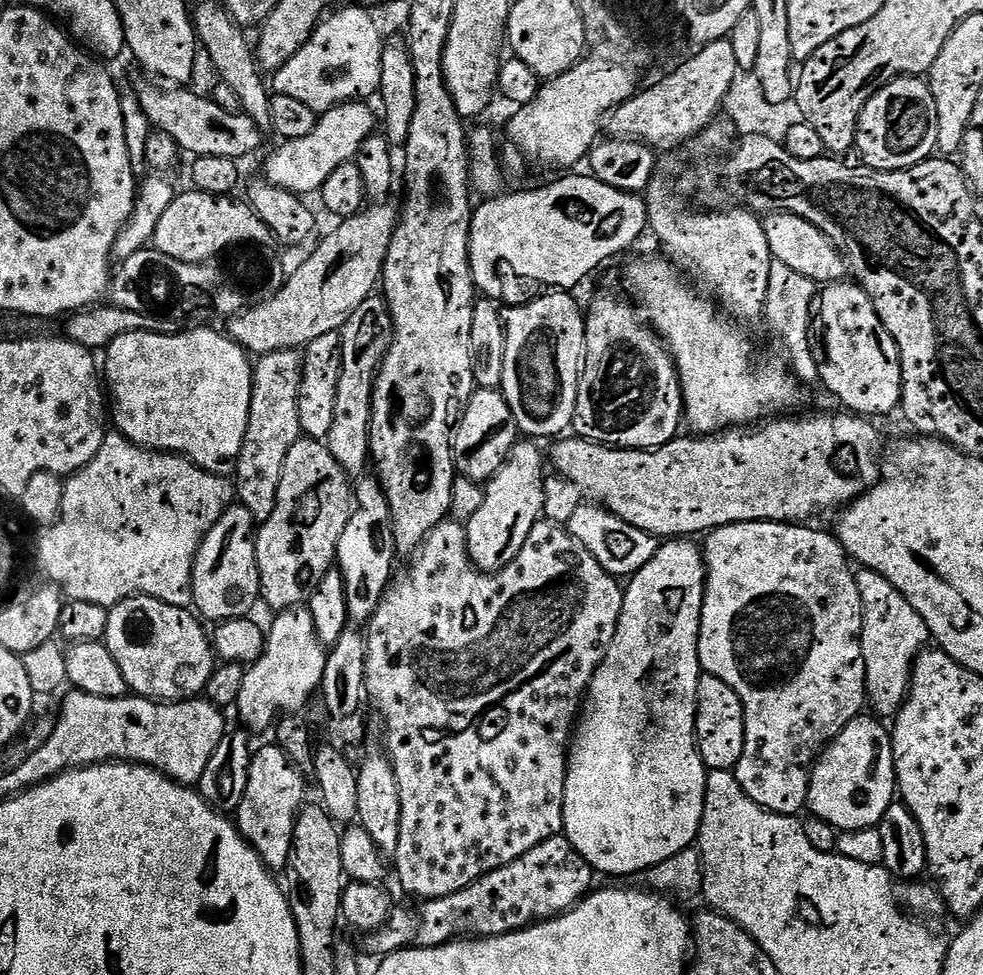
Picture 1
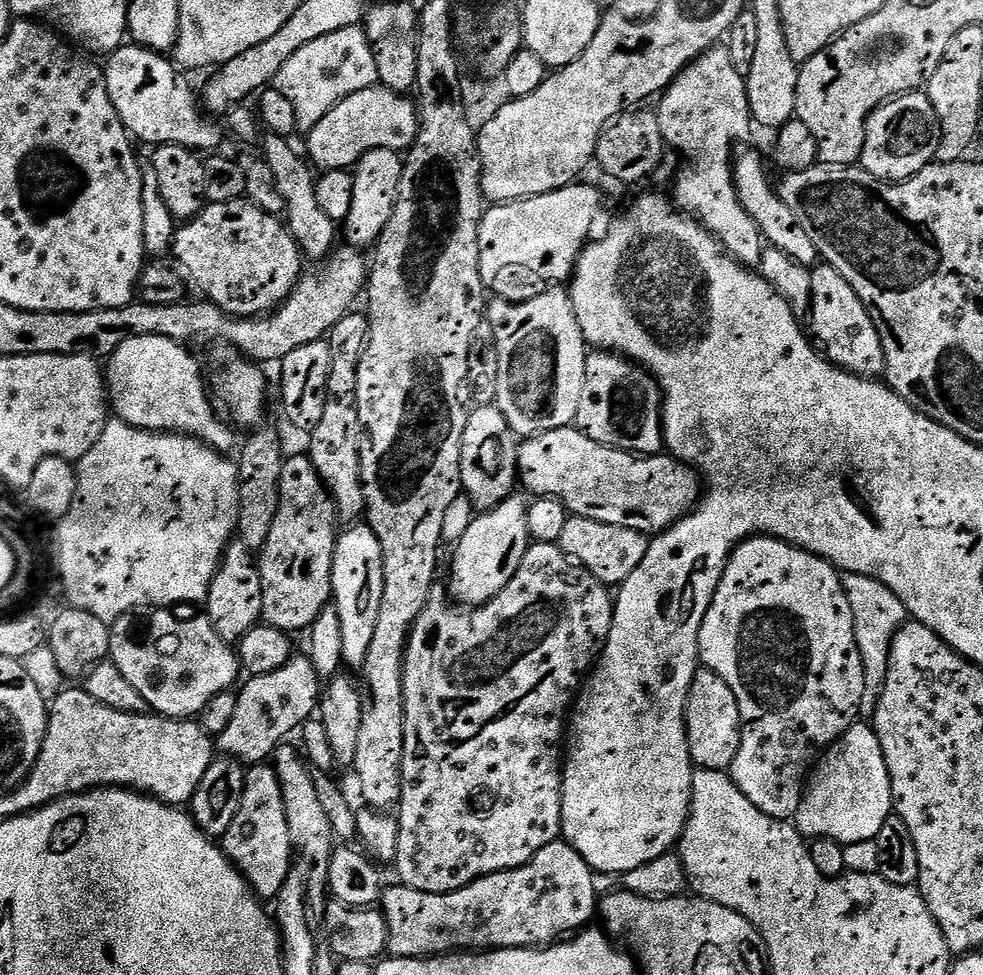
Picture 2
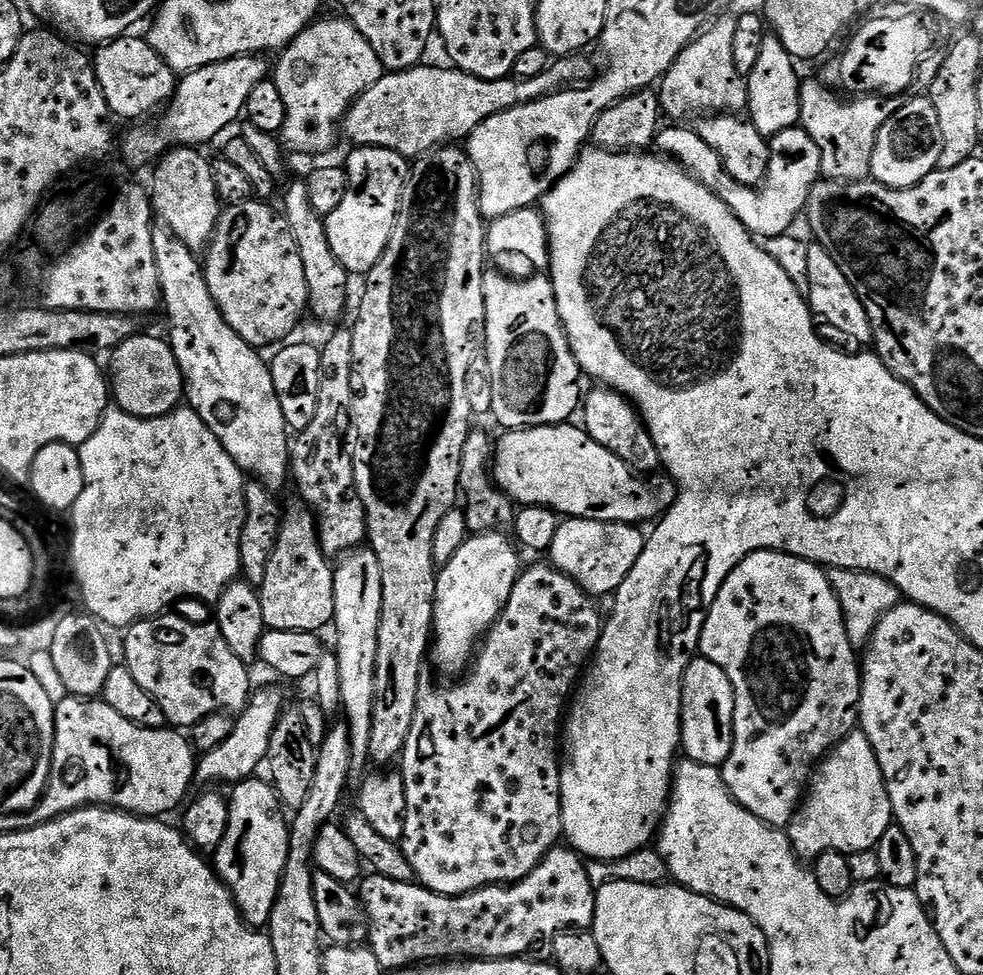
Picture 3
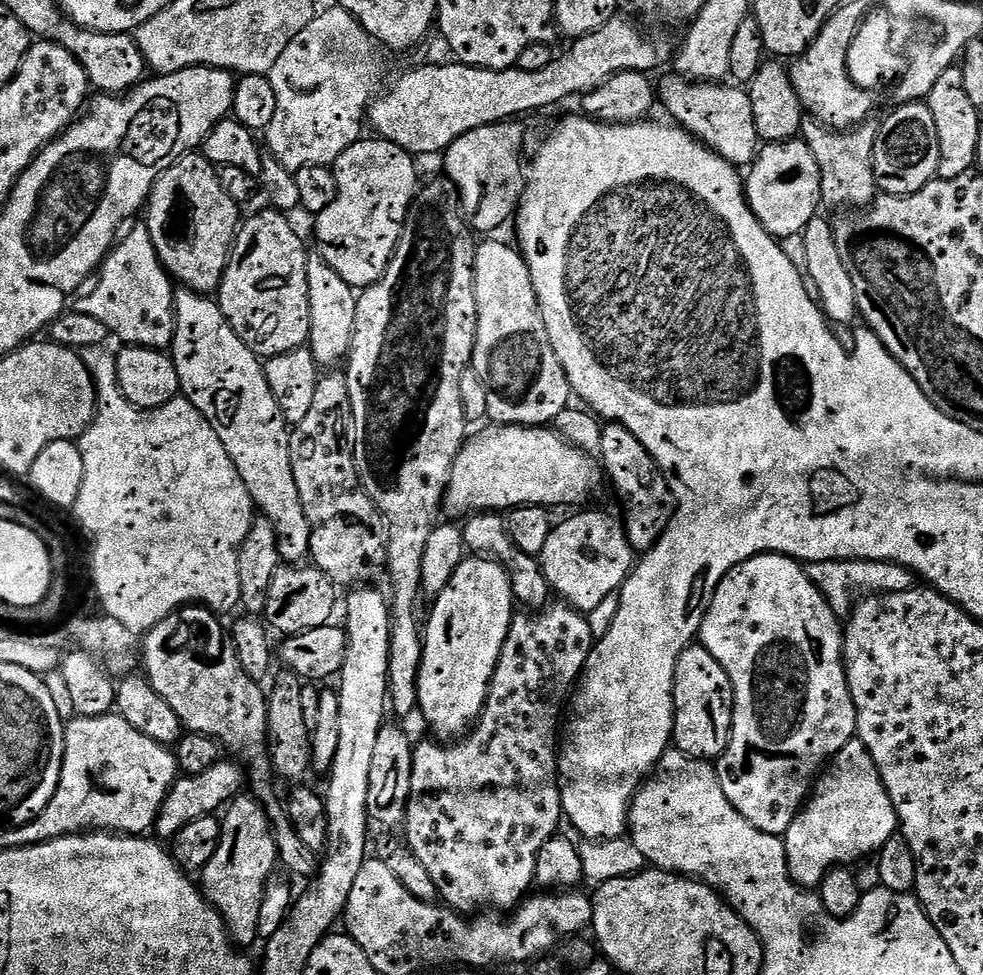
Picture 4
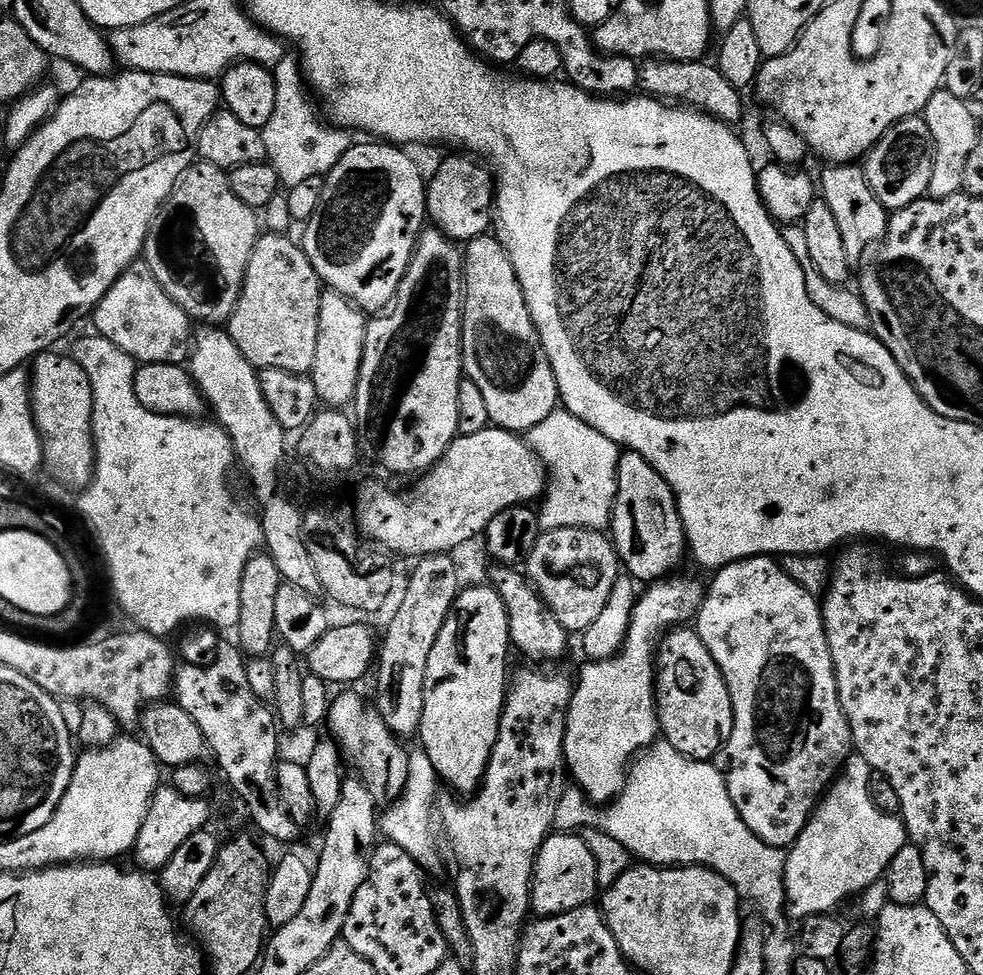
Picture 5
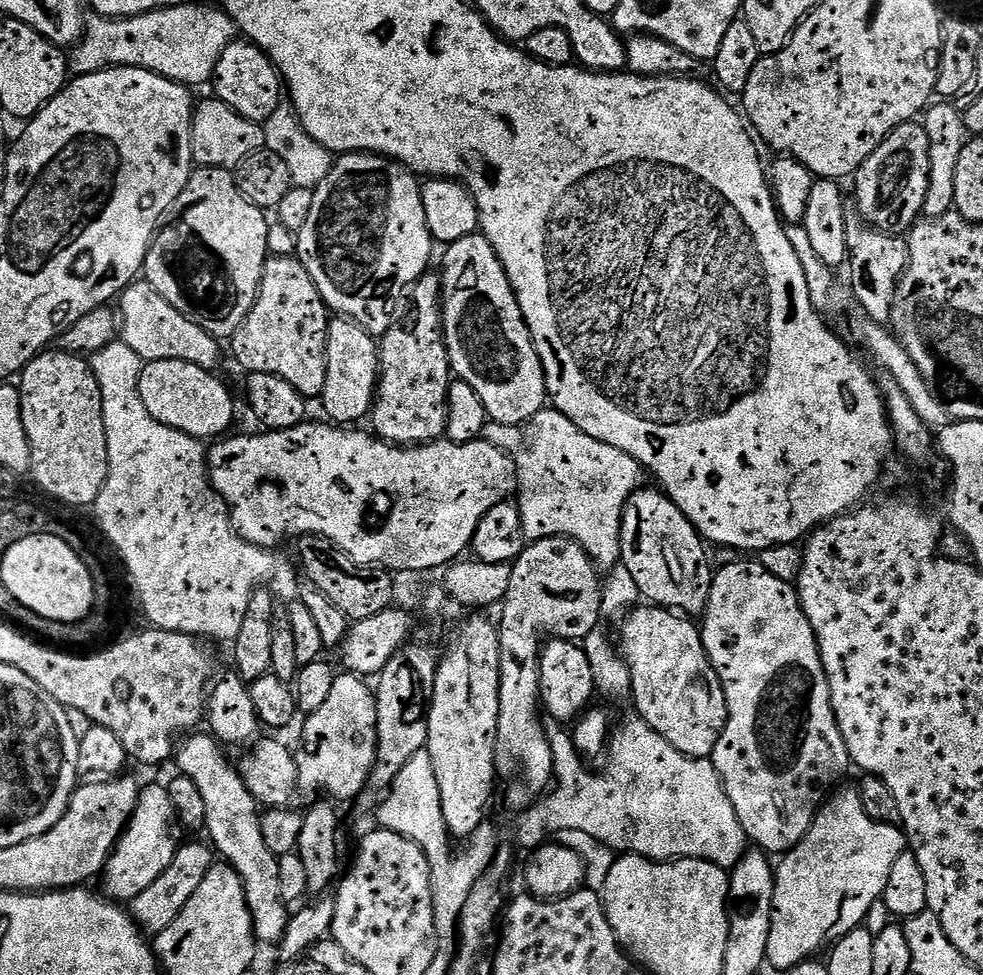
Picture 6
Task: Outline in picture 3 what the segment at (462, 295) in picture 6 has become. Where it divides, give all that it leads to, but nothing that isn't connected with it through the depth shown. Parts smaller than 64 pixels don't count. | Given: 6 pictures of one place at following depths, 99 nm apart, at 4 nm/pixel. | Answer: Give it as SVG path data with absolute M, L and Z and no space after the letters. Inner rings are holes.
M497 270L484 274L484 352L482 359L490 366L492 383L491 415L501 424L501 429L541 428L547 424L562 424L577 415L582 404L580 380L582 373L568 345L568 336L560 324L556 299L552 293L552 281L547 275L537 274L528 279L512 279Z

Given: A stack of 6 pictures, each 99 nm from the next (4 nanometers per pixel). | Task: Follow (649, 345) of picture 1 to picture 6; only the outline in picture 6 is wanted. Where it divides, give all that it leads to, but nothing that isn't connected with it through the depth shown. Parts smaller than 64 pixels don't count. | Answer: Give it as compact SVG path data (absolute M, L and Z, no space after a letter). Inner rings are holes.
M646 488L628 499L624 508L620 563L630 570L641 597L649 605L675 610L688 618L703 617L714 575L714 567L708 561L709 549L696 527L667 494Z

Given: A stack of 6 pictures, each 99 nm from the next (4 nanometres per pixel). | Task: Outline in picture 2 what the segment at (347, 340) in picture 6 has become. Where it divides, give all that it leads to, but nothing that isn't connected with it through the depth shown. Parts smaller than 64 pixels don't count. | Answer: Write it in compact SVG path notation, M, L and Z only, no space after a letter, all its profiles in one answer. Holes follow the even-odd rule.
M265 135L262 140L262 145L264 144L262 159L270 166L270 174L274 174L276 189L284 203L288 233L296 239L296 244L307 259L309 256L310 259L316 260L312 262L323 262L337 247L338 224L326 214L326 210L322 210L322 206L318 206L317 177L313 169L306 163L305 157L301 153L300 157L292 149L292 143L293 141L287 136Z

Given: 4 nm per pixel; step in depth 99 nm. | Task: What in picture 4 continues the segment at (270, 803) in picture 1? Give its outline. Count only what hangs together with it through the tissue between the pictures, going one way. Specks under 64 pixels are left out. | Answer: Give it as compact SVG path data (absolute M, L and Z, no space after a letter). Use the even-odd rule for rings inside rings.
M251 794L237 796L223 813L218 850L214 850L214 858L210 858L204 871L199 873L198 884L204 899L224 920L233 944L241 949L248 950L252 943L257 943L258 914L261 913L264 891L277 868L276 836L264 813L264 805Z

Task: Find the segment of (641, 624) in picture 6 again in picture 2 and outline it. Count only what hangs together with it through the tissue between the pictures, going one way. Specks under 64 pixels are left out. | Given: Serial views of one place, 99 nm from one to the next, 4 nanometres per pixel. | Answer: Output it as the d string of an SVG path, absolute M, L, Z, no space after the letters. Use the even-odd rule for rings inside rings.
M701 667L690 682L684 721L693 765L715 772L731 769L740 749L740 711L734 690L730 690L730 686L726 686L726 682L722 682L722 678L718 678L718 674L709 668Z

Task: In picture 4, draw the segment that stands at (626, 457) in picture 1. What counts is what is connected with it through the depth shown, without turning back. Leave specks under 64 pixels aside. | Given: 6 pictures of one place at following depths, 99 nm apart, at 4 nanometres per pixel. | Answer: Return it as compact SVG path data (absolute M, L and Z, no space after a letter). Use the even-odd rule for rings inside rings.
M502 424L499 426L484 426L492 428L484 428L477 436L469 435L465 439L464 447L460 449L458 458L454 462L452 467L452 476L448 480L448 488L444 492L444 502L442 505L443 511L448 512L452 516L460 516L459 518L468 518L473 514L483 514L486 512L495 512L497 514L507 513L513 508L521 508L523 504L536 504L539 508L547 508L549 510L555 510L559 504L580 504L576 506L584 506L588 500L588 495L591 492L596 492L600 488L600 476L602 480L602 472L599 467L591 460L585 453L581 452L580 449L572 447L559 432L553 430L548 426L521 426L519 424Z

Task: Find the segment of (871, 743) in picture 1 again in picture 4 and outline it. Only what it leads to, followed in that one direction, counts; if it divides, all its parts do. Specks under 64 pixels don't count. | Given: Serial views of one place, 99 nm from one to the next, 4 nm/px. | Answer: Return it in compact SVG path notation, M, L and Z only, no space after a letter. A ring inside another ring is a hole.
M854 738L846 742L846 746L842 746L842 750L838 750L838 754L834 754L828 761L803 809L794 818L790 830L782 837L792 880L802 888L815 889L832 868L852 866L855 865L853 864L855 860L860 862L879 853L881 846L891 836L897 835L897 832L896 811L890 802L890 794L878 774L878 766L874 766L874 758L870 758L870 750L866 750L866 746L859 738Z

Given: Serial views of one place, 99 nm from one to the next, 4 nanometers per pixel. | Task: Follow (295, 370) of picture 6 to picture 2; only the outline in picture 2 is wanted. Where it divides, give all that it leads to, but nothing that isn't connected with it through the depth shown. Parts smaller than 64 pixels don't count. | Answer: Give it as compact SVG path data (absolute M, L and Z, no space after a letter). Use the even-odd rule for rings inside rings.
M247 198L208 204L201 208L197 216L183 221L176 229L171 255L176 256L175 263L181 269L184 267L188 271L187 279L192 279L200 287L199 295L218 305L228 316L263 316L279 308L296 289L296 283L302 275L302 253L296 239L288 233L285 221L262 210Z

